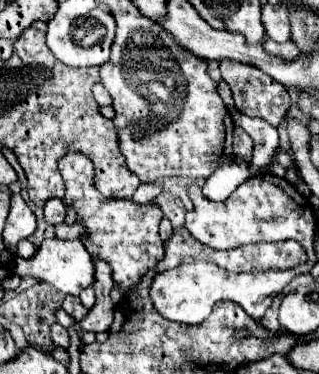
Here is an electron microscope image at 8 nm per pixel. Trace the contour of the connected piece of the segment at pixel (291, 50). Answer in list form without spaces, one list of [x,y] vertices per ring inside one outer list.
[[[289,38],[287,42],[283,42],[283,44],[277,44],[277,42],[269,42],[269,40],[265,40],[263,46],[265,46],[265,50],[269,50],[269,54],[281,54],[283,58],[295,58],[297,54],[301,54],[299,46],[297,46],[291,38]]]

